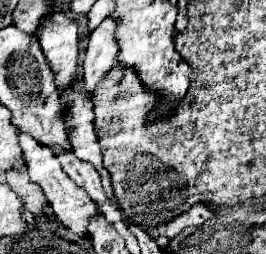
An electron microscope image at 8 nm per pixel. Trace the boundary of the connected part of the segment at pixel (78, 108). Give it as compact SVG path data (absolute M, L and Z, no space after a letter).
M70 90L66 94L66 106L68 106L68 126L72 128L70 132L70 142L74 146L74 152L80 160L86 160L94 164L102 178L102 186L106 192L106 198L116 204L112 186L110 186L110 174L102 166L102 154L98 146L98 136L94 132L94 112L90 100L82 92Z

